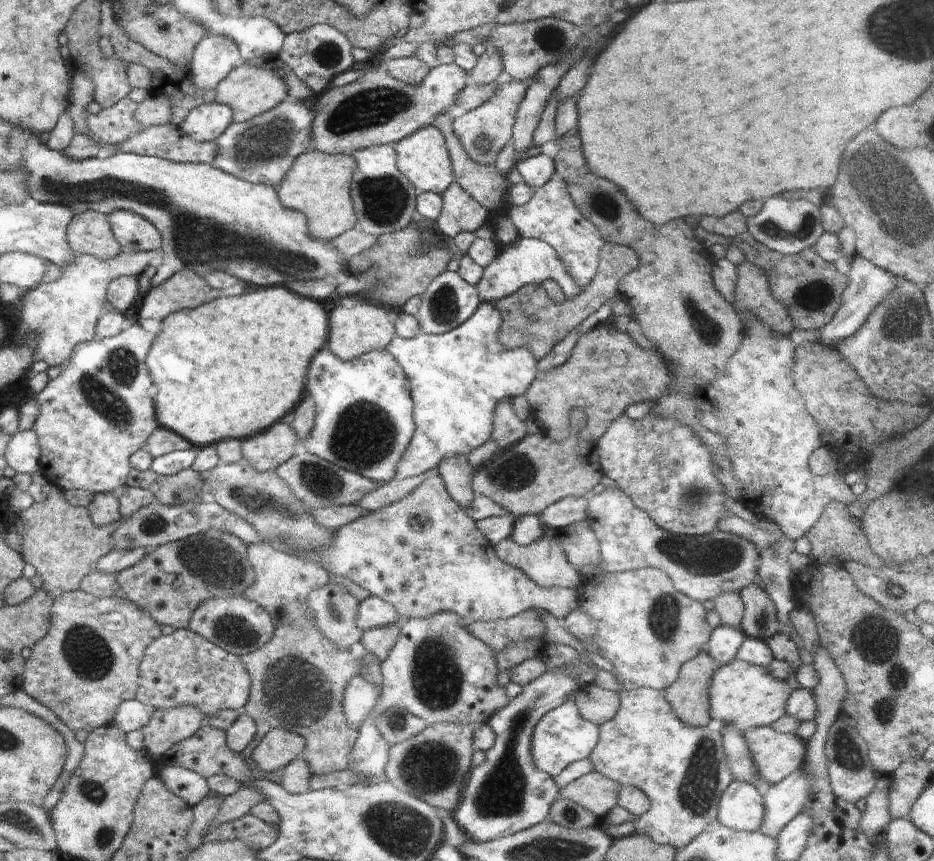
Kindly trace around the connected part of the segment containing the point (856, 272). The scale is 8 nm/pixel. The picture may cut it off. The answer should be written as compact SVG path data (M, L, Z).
M854 256L851 260L851 268L847 273L847 285L845 291L841 294L841 303L838 304L838 310L834 316L824 324L818 327L818 344L822 346L833 347L836 342L840 342L849 336L854 336L856 331L861 328L866 318L873 310L884 300L890 291L896 288L897 282L891 272L872 264L860 256Z

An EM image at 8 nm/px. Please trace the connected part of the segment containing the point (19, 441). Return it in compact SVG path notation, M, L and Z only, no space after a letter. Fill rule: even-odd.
M33 428L12 435L5 457L10 468L18 474L39 473L41 449Z

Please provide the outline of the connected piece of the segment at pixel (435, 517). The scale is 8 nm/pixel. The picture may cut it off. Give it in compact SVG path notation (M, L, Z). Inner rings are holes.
M438 476L424 480L410 496L398 500L386 508L370 511L352 524L330 531L330 538L318 546L296 548L295 556L316 562L328 575L348 578L376 596L394 606L399 617L406 619L426 618L438 612L454 612L464 623L510 619L530 608L546 610L558 621L579 606L578 593L568 588L542 588L534 584L524 572L500 561L494 547L480 533L474 521L466 515L448 494L445 483Z

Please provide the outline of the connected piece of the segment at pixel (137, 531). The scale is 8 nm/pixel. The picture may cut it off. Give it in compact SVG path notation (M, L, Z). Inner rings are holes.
M206 498L202 502L188 502L184 506L168 507L155 502L140 508L130 518L124 519L122 524L118 526L118 530L112 534L112 540L114 540L112 551L146 548L146 546L155 548L194 534L200 534L200 532L206 532L208 528L220 528L220 530L232 532L246 545L254 544L254 542L265 542L262 534L256 534L256 530L246 520L240 520L236 514L228 514L228 510L224 510L213 500Z

